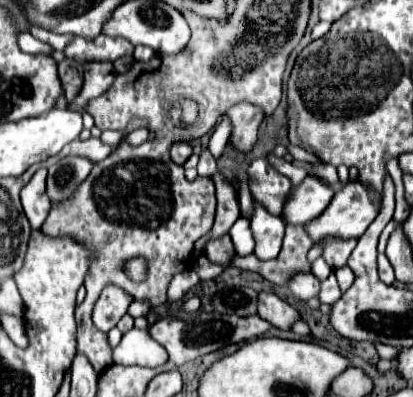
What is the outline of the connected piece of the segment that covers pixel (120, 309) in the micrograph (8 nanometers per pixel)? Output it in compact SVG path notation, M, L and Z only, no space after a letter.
M107 285L107 289L101 291L95 307L93 307L93 323L101 331L109 331L117 325L117 321L127 313L127 307L131 305L131 297L115 285Z

